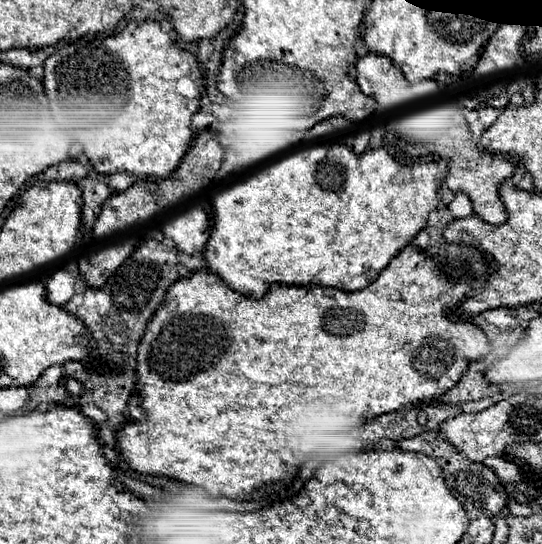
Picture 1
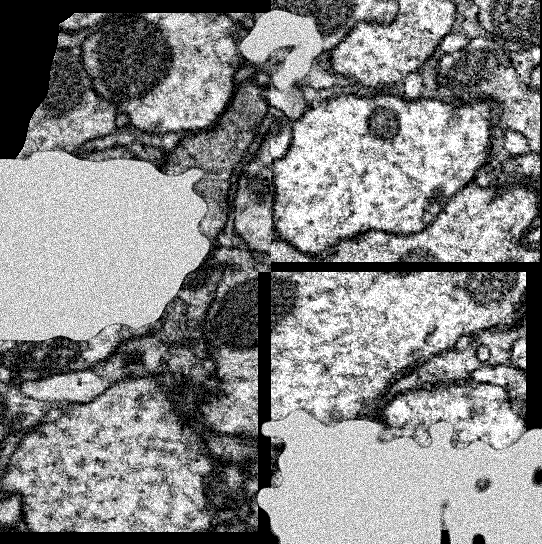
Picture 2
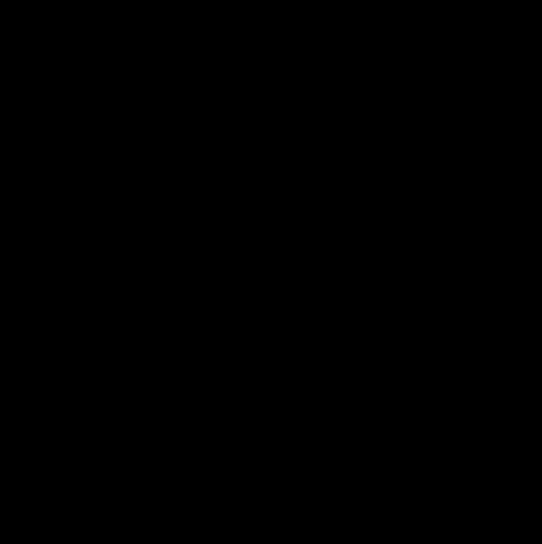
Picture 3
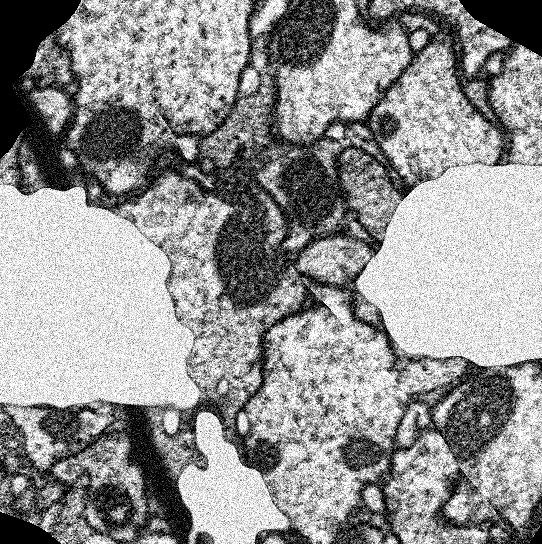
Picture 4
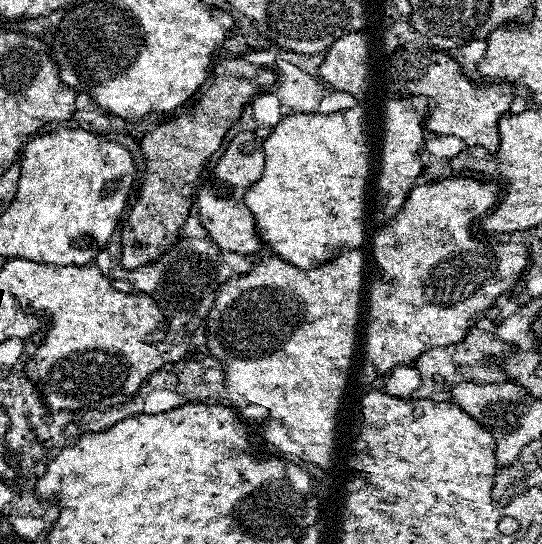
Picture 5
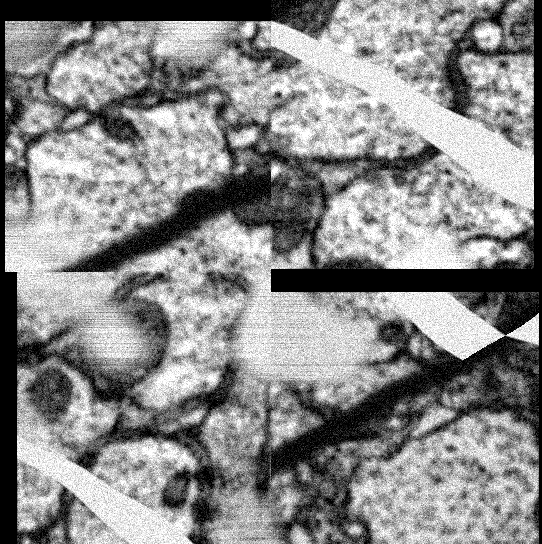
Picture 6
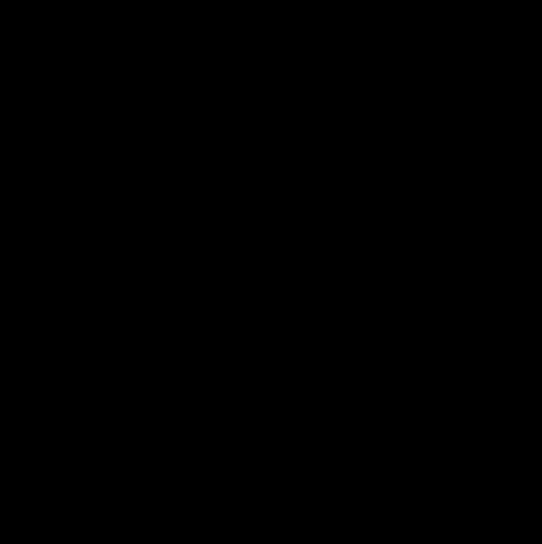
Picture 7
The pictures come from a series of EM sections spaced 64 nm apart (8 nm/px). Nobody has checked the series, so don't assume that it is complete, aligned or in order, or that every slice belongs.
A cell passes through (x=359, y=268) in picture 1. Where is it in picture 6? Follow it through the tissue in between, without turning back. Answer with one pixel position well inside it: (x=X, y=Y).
(x=145, y=181)

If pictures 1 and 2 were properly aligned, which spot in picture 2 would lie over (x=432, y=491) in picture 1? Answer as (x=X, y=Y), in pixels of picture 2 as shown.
(x=499, y=417)

